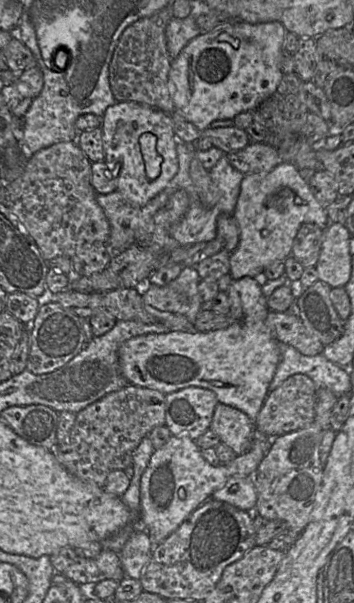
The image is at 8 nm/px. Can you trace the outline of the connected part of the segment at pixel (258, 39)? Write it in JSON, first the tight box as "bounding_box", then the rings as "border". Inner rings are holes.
{"bounding_box":[168,21,287,131],"border":[[[230,21],[193,38],[171,61],[168,78],[175,110],[199,131],[207,129],[213,121],[233,120],[240,112],[255,110],[282,80],[281,54],[287,32],[278,21],[258,24]],[[221,32],[238,39],[238,48],[218,41]]]}

